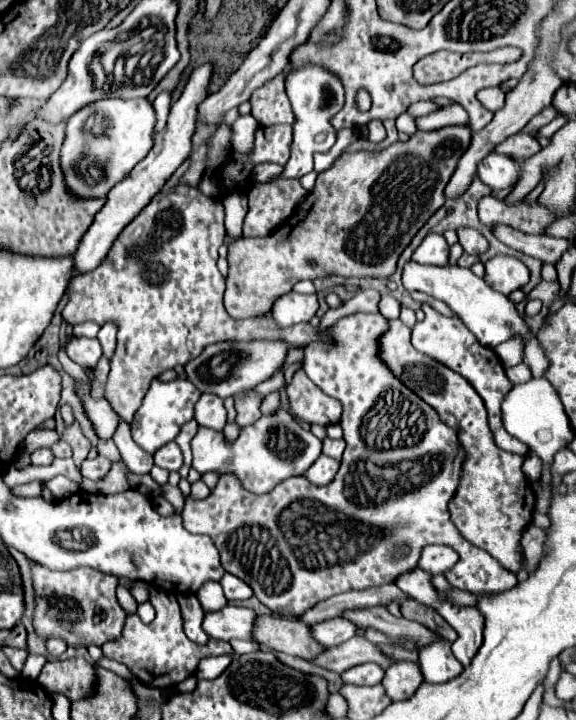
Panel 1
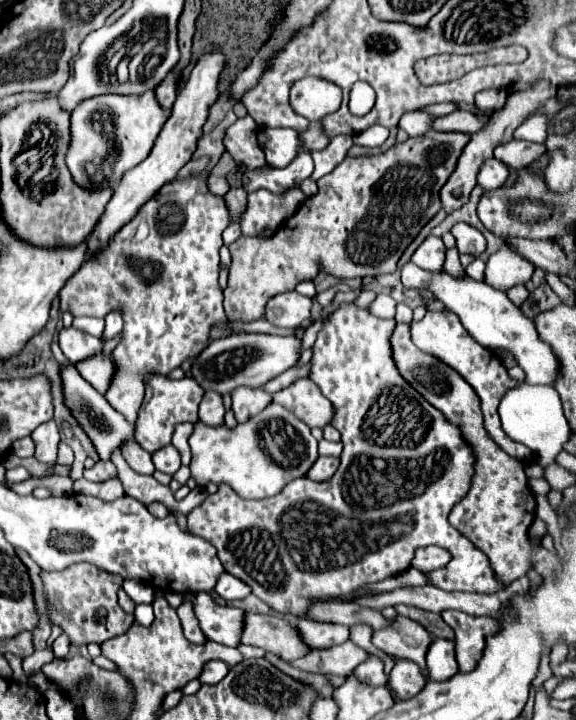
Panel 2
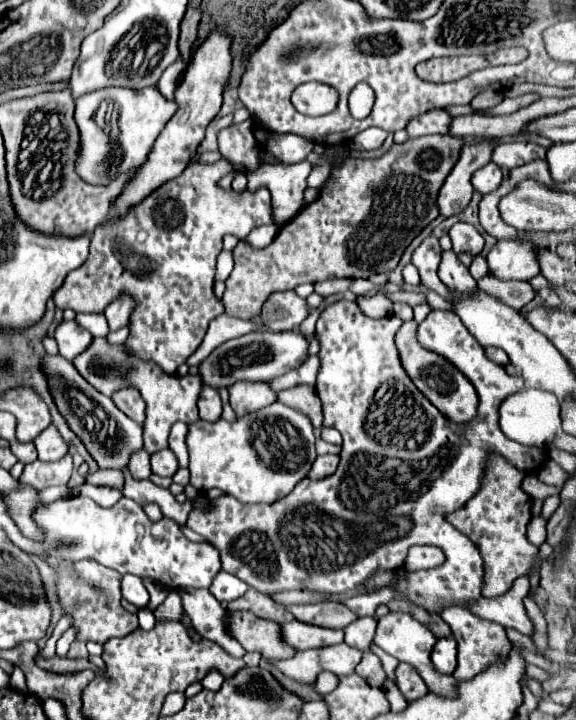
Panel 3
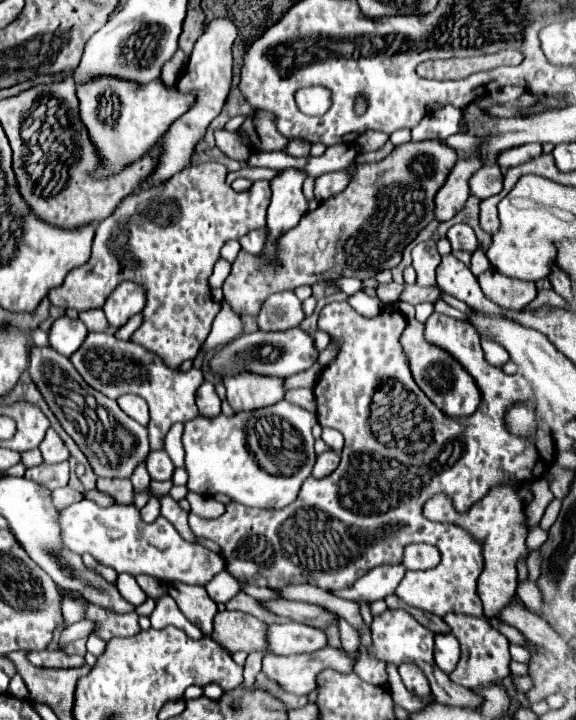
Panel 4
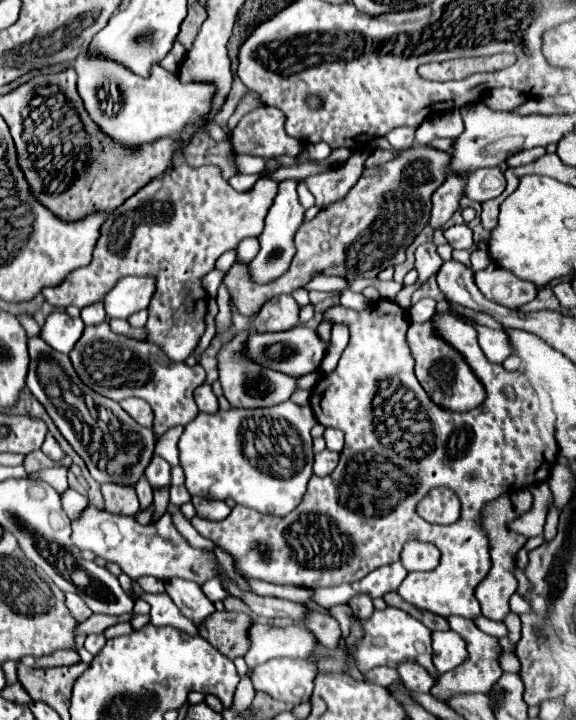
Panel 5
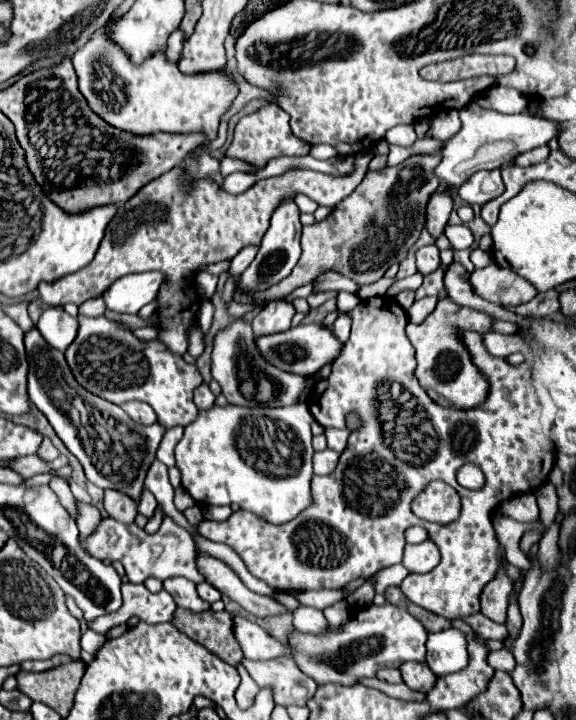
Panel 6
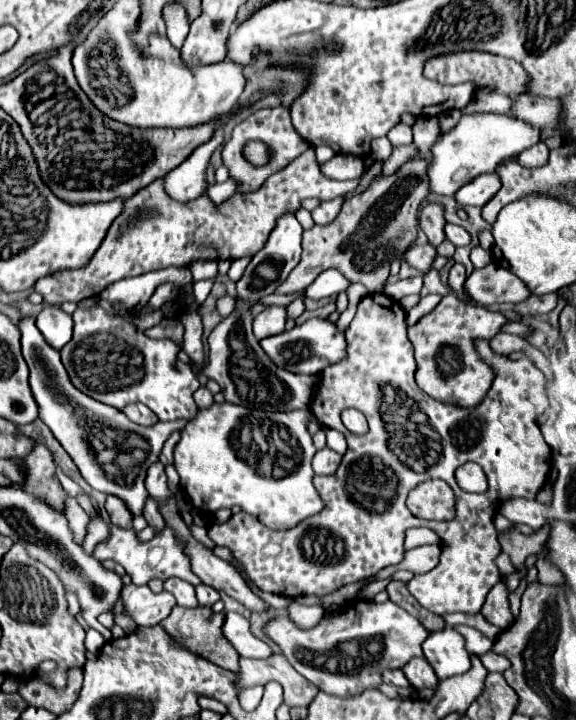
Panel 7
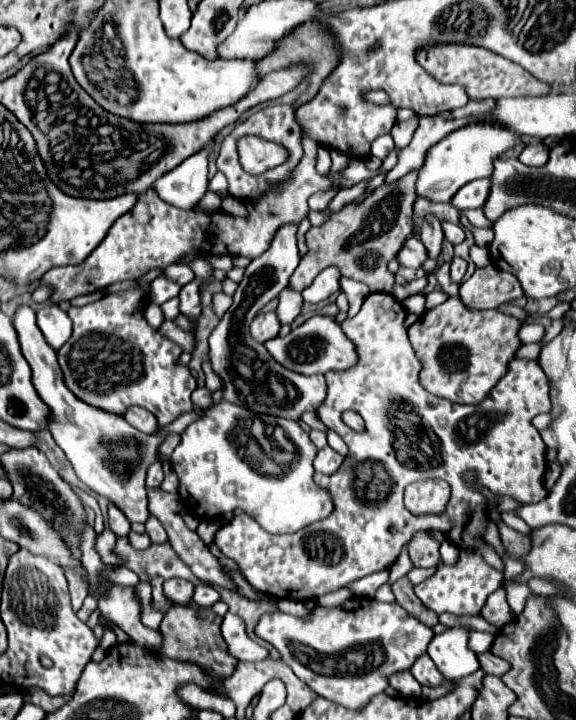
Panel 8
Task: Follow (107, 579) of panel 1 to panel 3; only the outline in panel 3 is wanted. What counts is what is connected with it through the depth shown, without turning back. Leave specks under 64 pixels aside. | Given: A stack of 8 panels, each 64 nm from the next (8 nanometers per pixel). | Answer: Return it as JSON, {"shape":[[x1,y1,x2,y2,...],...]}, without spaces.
{"shape":[[80,560,72,564,70,570,56,574,56,594,58,602,64,608,64,614,72,616,72,626,76,628,76,640,88,642,94,640,104,644,114,636,126,636,138,628,136,614,126,612,120,606,120,582,122,576,106,566,100,566,94,560]]}

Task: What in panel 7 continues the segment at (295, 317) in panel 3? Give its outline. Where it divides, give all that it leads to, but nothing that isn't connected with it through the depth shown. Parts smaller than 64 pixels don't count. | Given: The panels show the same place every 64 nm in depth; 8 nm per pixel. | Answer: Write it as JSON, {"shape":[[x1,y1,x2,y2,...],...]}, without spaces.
{"shape":[[268,306,254,318,254,336,258,340,284,332,286,328,286,306]]}

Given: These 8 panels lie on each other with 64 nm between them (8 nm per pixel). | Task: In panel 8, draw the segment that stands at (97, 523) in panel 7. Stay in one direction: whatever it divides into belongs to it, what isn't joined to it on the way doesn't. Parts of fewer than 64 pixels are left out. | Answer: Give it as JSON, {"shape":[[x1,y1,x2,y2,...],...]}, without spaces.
{"shape":[[104,528,100,534,96,534,94,548,102,556,104,564,116,564,116,566,122,564,122,560,112,554,112,530,110,528]]}

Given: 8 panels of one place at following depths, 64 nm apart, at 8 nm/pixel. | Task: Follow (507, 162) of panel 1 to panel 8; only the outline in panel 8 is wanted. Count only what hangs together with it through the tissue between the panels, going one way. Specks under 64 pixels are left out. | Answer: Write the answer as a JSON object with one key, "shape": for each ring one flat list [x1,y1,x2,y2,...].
{"shape":[[490,178,486,180,474,180,466,186,462,186,460,192,454,194,452,204,458,210,470,210,470,208,482,208,486,198,490,194]]}

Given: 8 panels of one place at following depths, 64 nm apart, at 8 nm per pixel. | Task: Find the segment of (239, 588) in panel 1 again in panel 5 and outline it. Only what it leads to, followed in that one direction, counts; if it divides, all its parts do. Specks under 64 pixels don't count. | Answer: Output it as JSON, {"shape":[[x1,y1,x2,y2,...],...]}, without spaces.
{"shape":[[216,576,216,578,208,580,206,584,202,584,202,590,204,590,204,594,206,594,212,602,224,600,224,598,228,596,228,592,226,592,226,588,224,588,224,584,222,584,222,578,220,578,220,576]]}

